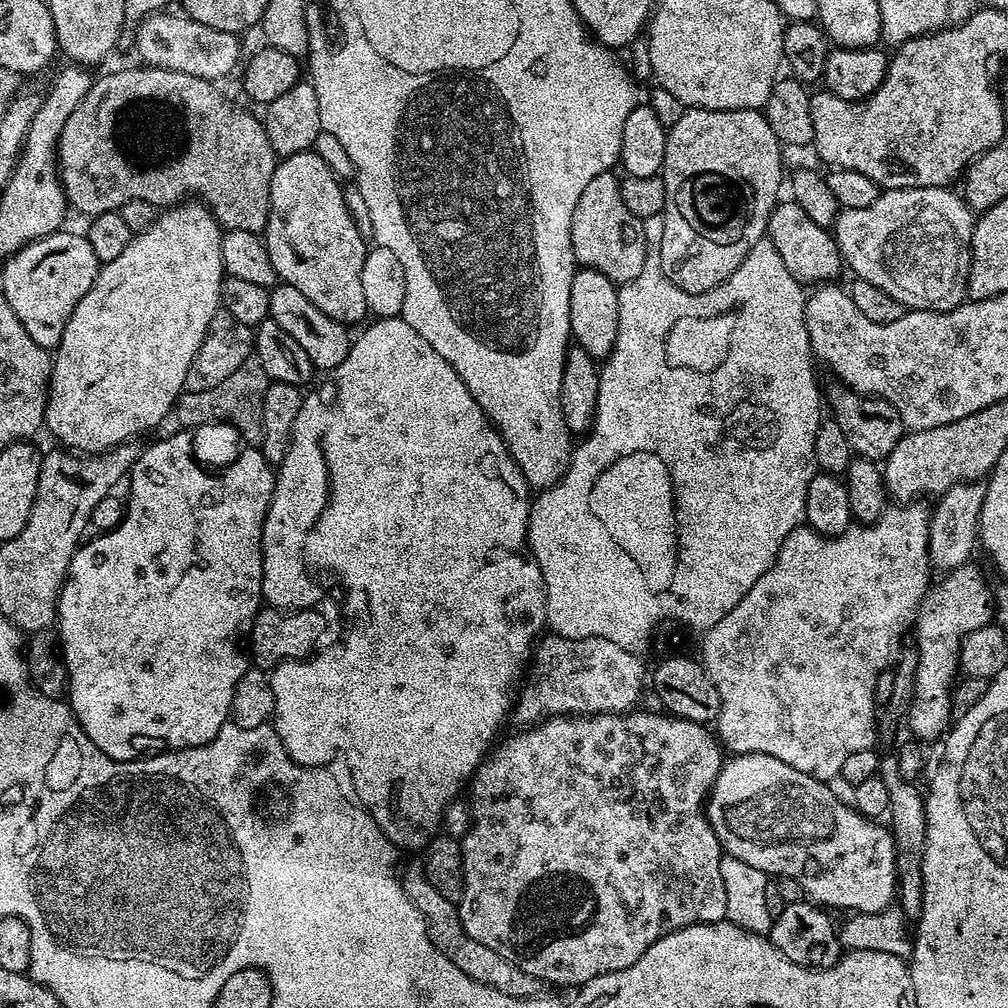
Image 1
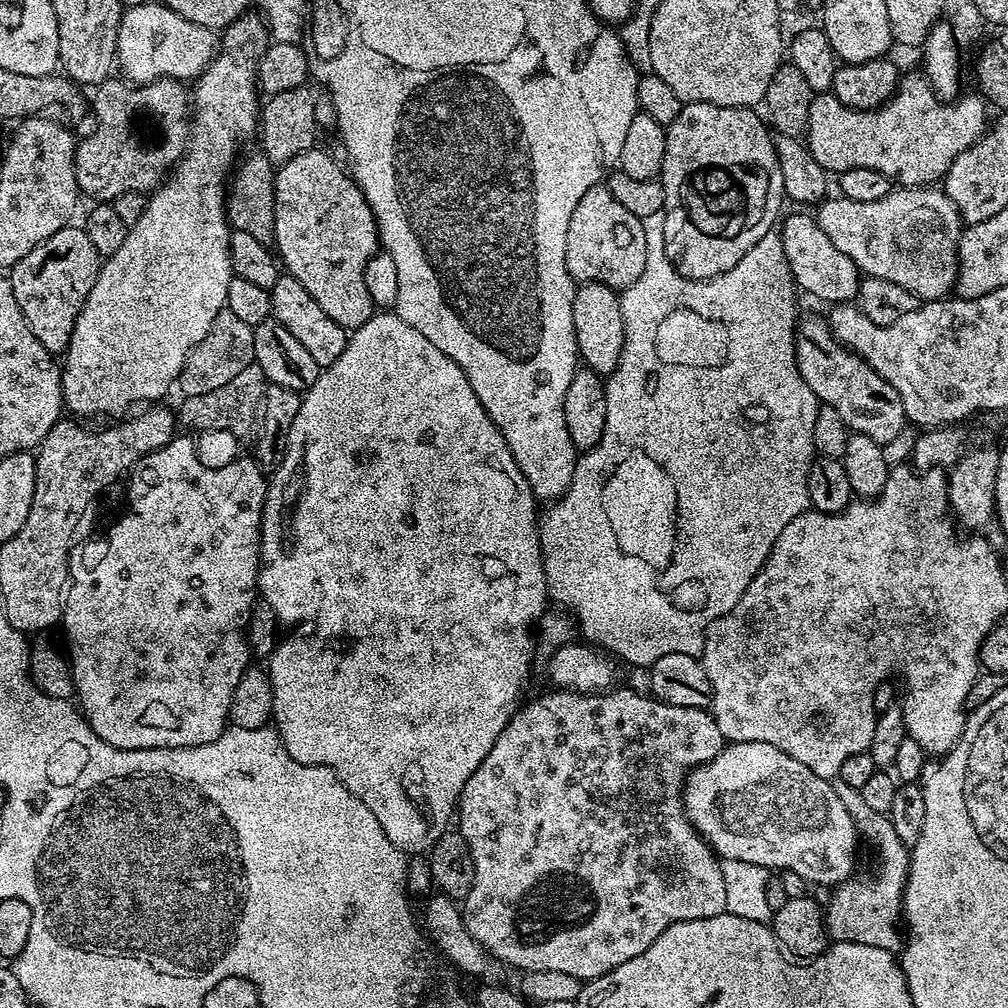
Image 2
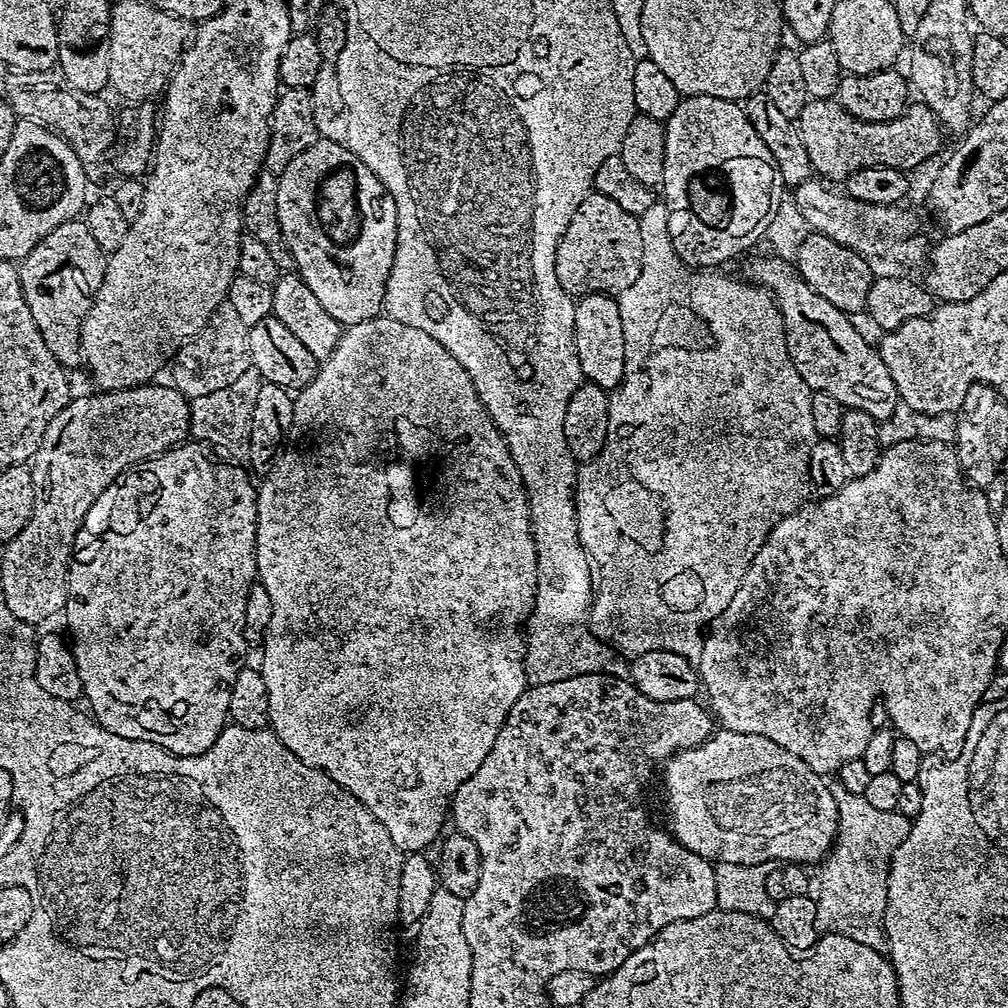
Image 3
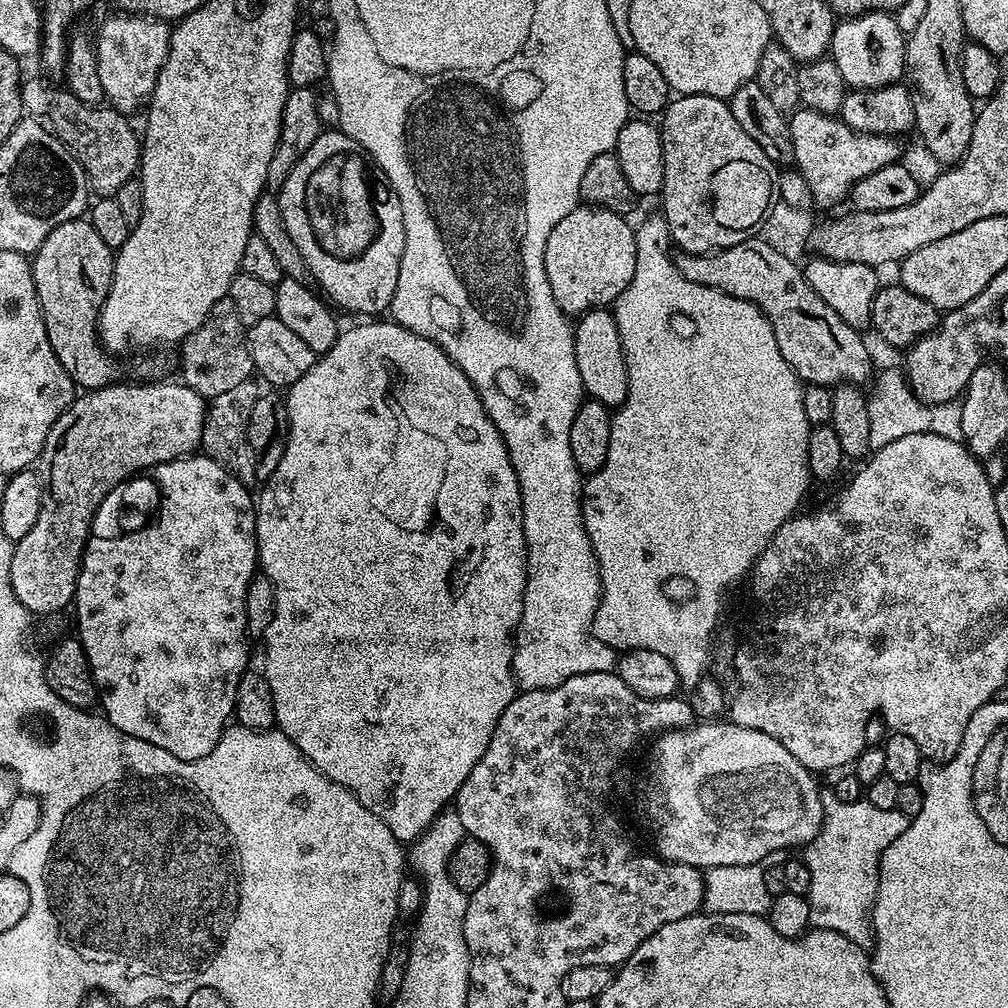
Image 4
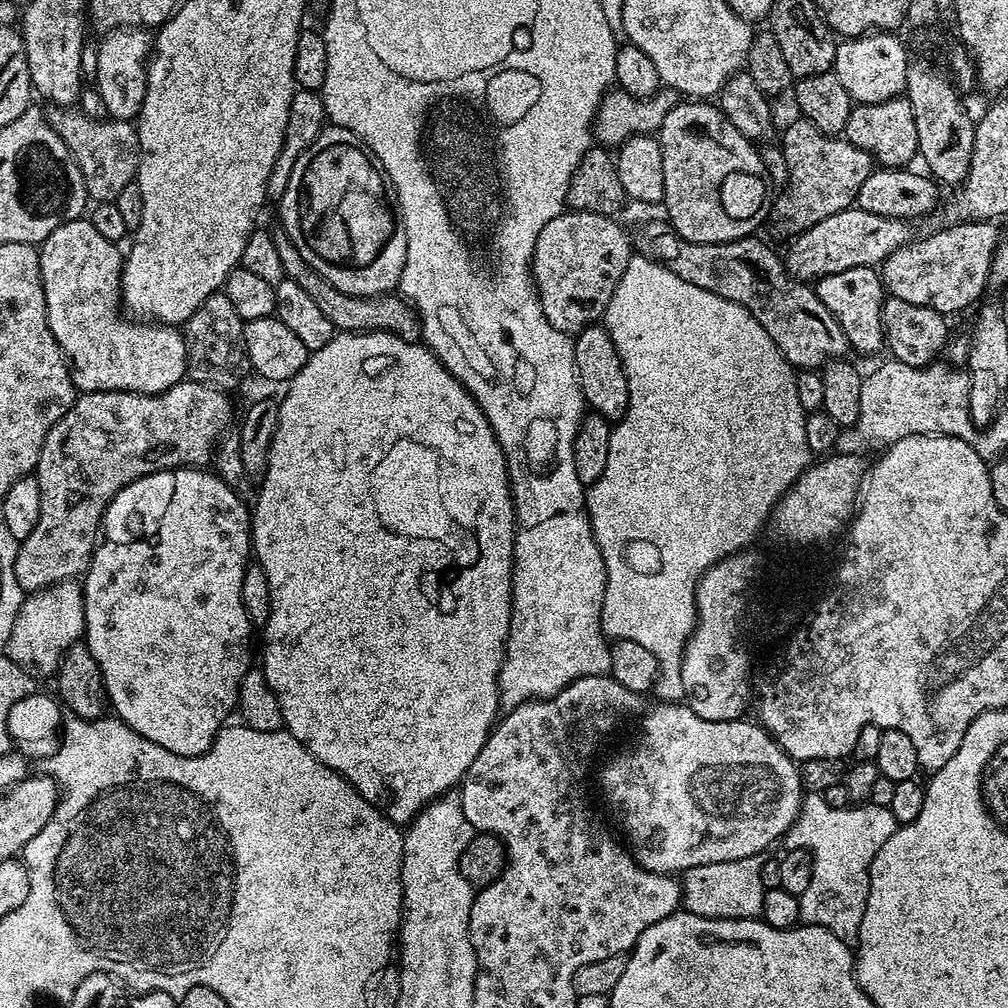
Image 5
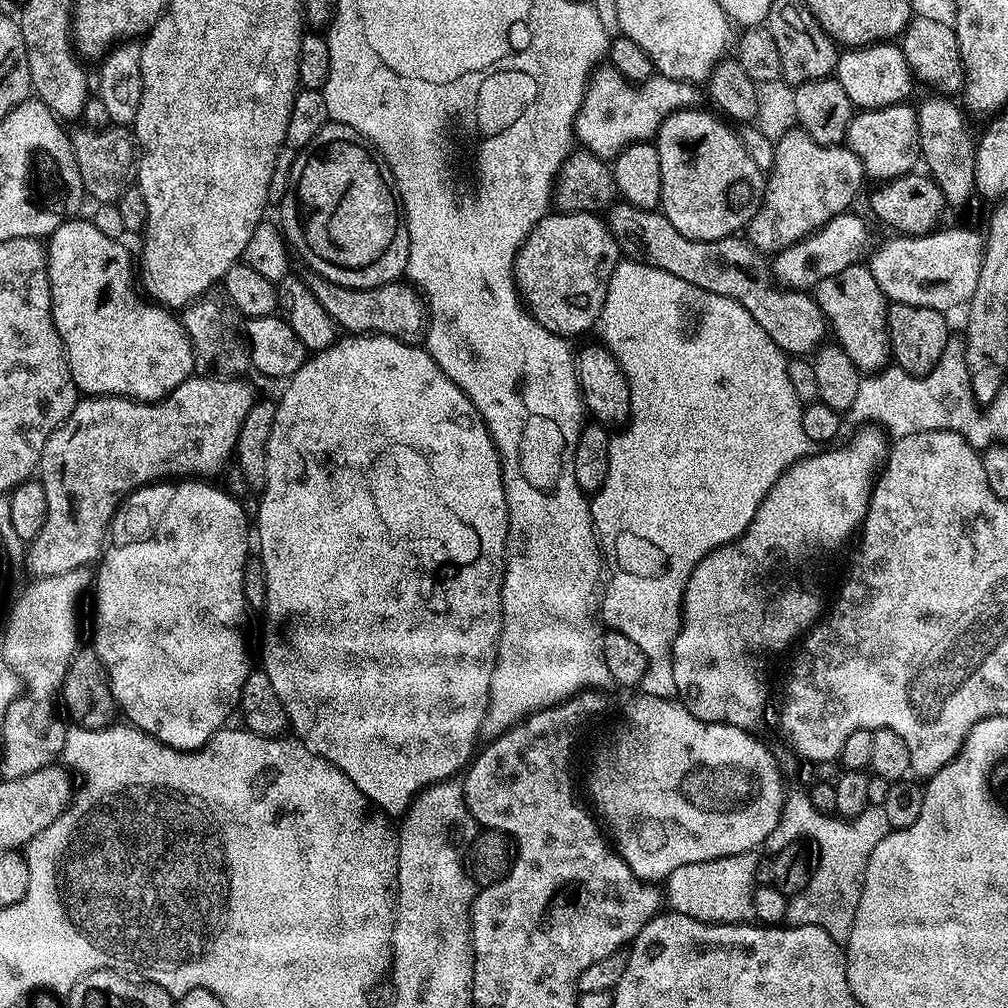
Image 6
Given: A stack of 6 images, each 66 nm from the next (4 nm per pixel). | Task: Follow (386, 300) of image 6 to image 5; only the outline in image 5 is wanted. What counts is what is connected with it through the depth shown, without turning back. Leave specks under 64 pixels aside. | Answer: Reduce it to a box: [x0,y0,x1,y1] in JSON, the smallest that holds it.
[272,230,422,341]

